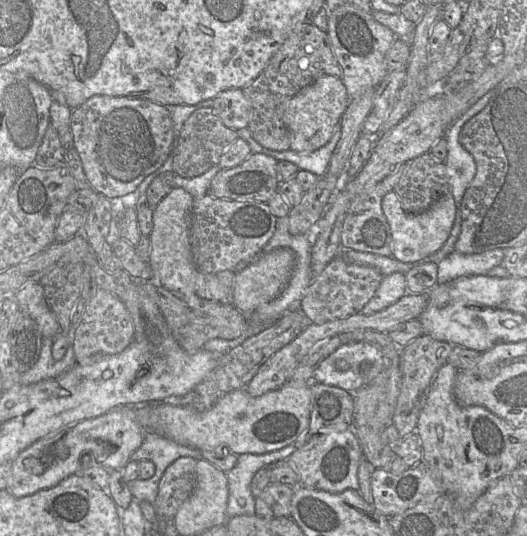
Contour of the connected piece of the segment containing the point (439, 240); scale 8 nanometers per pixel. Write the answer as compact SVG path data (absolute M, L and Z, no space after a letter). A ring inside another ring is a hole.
M393 190L384 195L381 206L391 230L392 257L403 263L419 263L440 249L449 237L456 215L456 205L451 191L420 214L405 212Z

